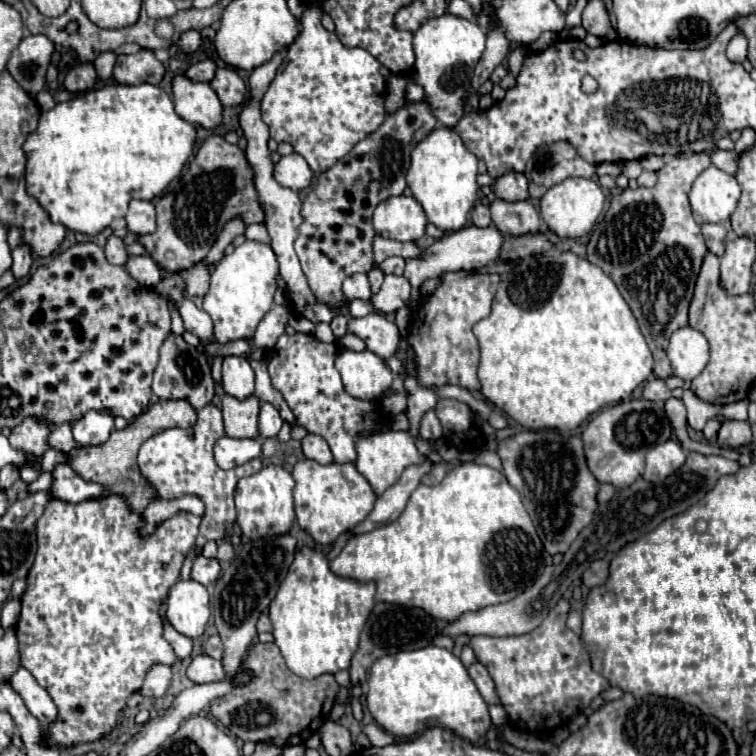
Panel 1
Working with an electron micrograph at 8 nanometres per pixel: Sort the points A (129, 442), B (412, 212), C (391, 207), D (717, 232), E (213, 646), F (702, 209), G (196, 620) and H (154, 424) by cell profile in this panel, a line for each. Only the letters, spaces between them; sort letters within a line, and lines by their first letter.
A H
B C
D
E
F
G

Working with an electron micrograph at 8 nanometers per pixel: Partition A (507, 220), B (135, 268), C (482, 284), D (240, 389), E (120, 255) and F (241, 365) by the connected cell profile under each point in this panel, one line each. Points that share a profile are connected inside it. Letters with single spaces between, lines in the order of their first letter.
A
B
C
D F
E

